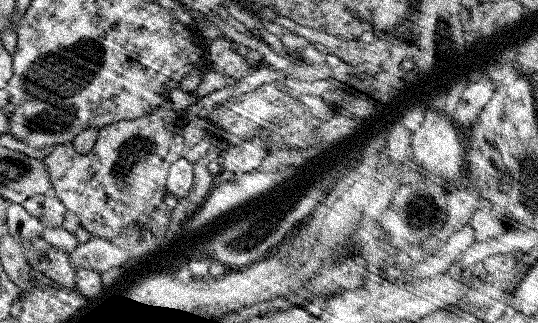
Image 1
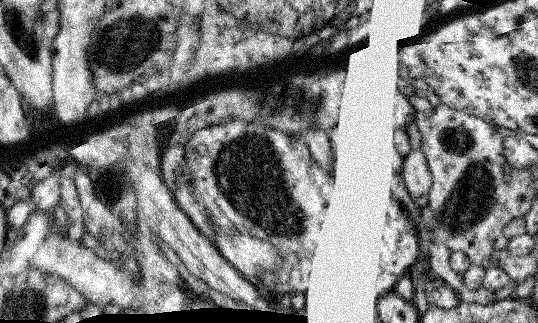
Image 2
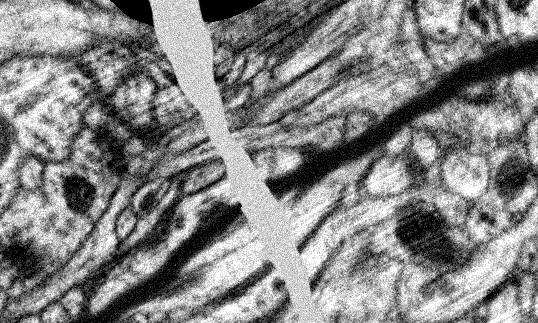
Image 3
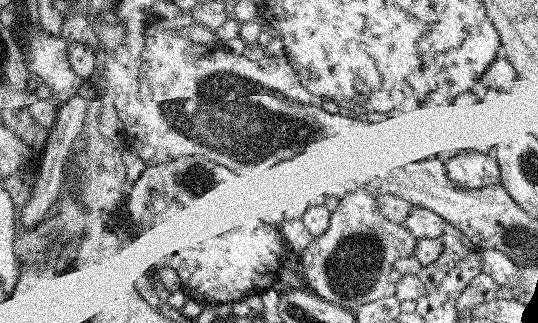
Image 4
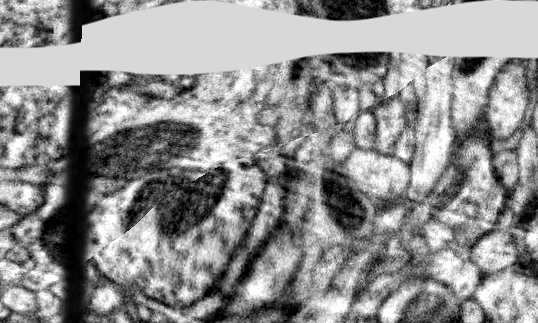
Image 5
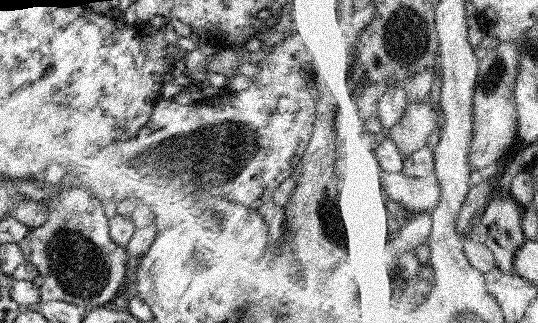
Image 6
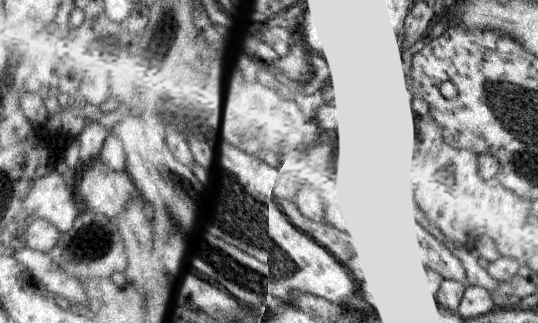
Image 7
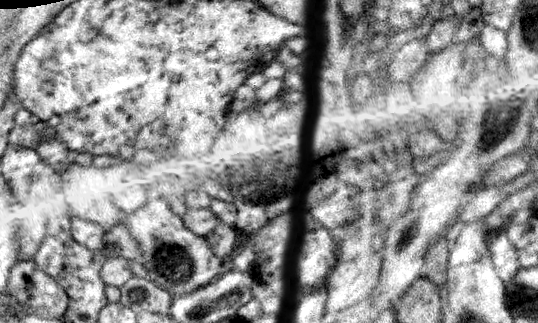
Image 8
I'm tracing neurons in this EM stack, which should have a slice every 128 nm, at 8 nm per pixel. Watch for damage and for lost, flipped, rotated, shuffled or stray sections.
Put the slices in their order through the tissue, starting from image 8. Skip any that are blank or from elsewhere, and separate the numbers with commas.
8, 4, 6, 5, 2, 1, 7, 3

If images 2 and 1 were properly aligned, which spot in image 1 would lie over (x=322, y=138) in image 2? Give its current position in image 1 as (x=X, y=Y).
(x=227, y=170)

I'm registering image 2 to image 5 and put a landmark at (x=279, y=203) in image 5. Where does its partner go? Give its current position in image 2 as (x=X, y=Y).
(x=166, y=179)

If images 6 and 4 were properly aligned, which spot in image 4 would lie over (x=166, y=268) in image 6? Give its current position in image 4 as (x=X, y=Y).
(x=258, y=248)

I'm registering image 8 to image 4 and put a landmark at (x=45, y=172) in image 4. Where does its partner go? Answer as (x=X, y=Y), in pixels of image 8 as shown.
(x=421, y=199)

